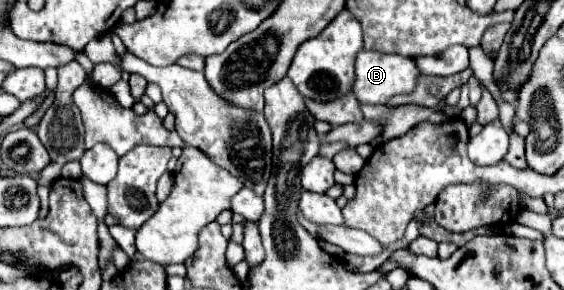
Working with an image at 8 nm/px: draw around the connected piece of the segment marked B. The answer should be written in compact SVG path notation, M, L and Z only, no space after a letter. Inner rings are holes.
M360 50L360 54L356 56L354 72L356 72L356 80L352 92L362 104L386 104L394 94L412 92L412 88L416 86L416 78L420 74L412 58L380 54L376 50Z

